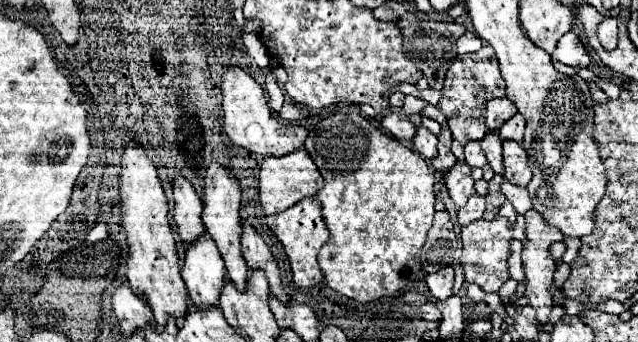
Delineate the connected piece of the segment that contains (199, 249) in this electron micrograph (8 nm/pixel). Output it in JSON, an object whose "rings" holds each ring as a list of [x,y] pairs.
{"rings":[[[203,233],[195,243],[185,245],[185,261],[181,267],[189,299],[205,309],[219,303],[221,287],[227,281],[227,269],[221,253],[209,233]]]}

